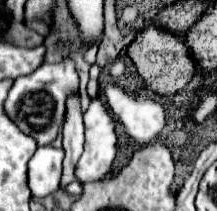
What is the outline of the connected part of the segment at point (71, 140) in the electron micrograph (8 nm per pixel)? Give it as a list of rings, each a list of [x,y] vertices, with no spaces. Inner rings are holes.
[[[72,94],[68,96],[66,102],[66,124],[62,126],[62,136],[64,136],[64,174],[62,174],[62,186],[70,184],[74,180],[74,166],[82,154],[82,144],[84,144],[84,124],[82,124],[82,106],[80,106],[80,96]]]

